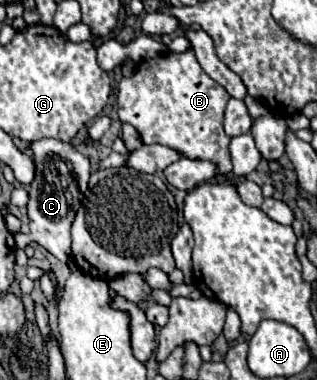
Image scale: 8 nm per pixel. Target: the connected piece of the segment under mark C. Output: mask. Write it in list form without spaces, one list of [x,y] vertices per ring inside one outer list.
[[[42,138],[32,142],[32,158],[34,158],[34,180],[30,184],[30,200],[28,200],[28,220],[30,220],[30,240],[44,246],[50,254],[54,254],[62,262],[72,262],[72,238],[70,238],[70,226],[72,220],[82,204],[82,190],[80,186],[86,186],[90,178],[90,160],[80,154],[70,142],[64,140],[54,140],[54,138]]]

